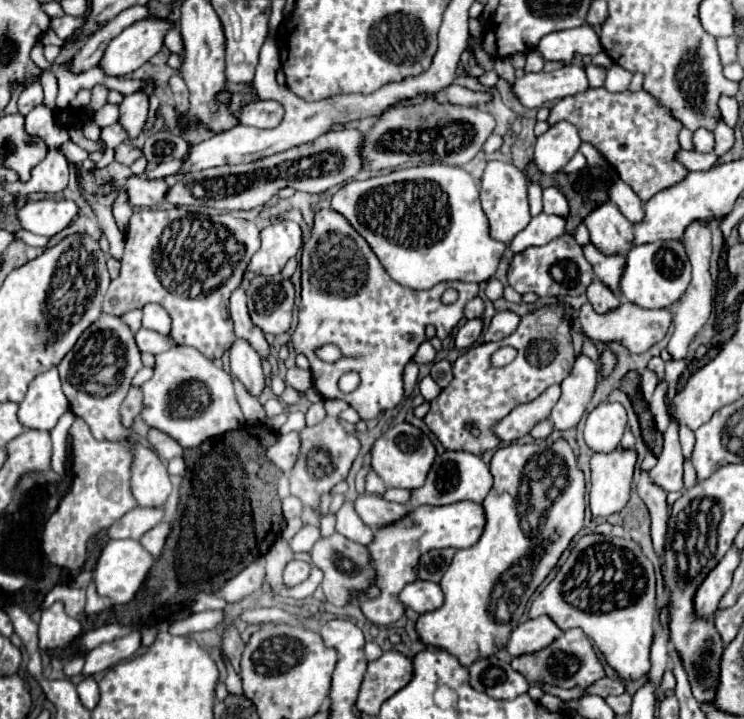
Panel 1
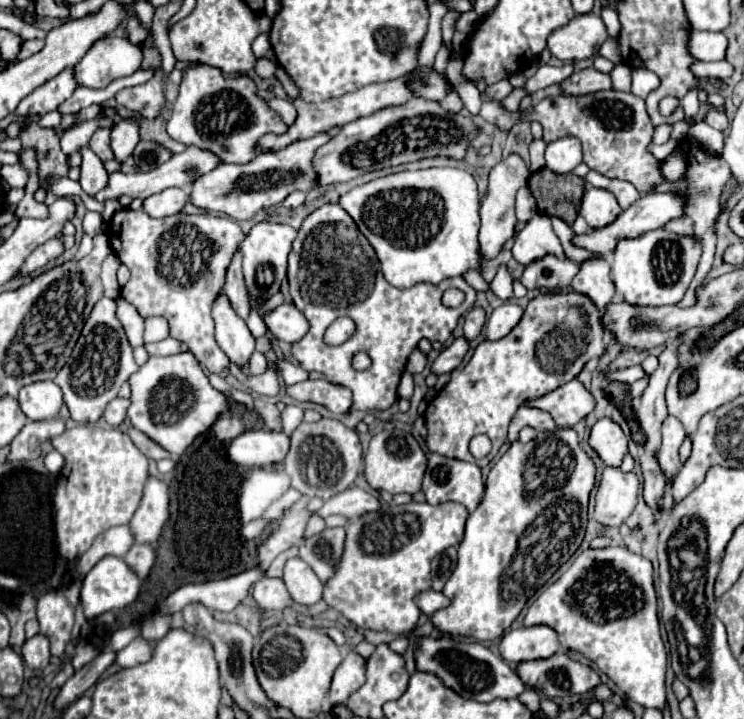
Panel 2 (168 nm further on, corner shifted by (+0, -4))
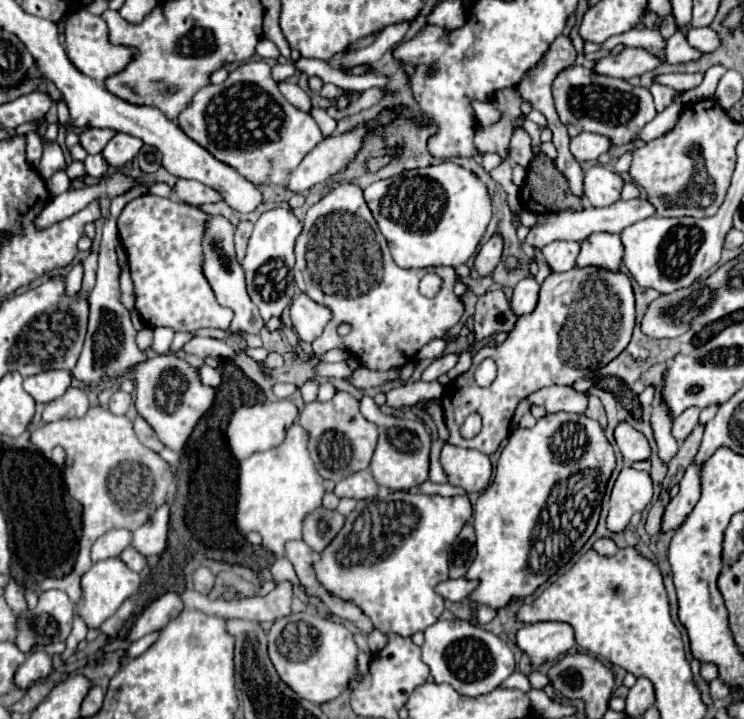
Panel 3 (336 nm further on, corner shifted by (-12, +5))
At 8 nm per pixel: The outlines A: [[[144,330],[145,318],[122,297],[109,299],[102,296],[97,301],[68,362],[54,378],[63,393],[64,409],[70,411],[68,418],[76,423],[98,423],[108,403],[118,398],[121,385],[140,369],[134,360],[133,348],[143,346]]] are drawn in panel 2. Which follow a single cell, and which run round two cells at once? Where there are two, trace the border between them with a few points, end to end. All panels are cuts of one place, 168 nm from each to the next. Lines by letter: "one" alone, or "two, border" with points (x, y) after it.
A: two, border (115, 299), (116, 318), (123, 328), (127, 341), (133, 347)

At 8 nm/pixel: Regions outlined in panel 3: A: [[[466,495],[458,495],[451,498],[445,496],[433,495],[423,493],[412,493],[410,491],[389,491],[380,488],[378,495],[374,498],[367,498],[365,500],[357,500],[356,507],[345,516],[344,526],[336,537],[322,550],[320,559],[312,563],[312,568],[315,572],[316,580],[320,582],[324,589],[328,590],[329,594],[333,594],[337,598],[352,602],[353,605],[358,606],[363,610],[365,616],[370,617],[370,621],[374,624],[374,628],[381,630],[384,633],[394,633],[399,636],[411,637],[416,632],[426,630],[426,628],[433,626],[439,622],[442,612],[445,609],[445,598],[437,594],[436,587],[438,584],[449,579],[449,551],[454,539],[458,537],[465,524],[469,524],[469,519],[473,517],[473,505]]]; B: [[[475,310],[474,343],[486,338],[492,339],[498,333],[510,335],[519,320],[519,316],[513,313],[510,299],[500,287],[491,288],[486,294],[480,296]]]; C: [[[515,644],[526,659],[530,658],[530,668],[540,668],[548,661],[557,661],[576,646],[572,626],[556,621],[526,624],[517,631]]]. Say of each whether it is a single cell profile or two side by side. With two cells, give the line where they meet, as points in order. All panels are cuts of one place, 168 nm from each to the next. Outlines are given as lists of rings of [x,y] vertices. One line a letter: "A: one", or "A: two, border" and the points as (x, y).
A: one
B: one
C: one

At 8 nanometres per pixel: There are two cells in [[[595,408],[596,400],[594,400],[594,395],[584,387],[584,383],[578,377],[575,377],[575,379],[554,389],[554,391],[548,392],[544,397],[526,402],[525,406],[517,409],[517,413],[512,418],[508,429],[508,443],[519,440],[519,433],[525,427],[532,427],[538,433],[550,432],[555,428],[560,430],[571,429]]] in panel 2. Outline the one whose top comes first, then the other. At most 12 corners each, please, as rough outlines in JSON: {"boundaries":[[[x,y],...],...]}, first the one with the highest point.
{"boundaries":[[[575,377],[525,406],[548,411],[560,430],[596,408]],[[534,406],[517,409],[508,429],[508,443],[525,427],[536,432],[557,428],[554,418]]]}

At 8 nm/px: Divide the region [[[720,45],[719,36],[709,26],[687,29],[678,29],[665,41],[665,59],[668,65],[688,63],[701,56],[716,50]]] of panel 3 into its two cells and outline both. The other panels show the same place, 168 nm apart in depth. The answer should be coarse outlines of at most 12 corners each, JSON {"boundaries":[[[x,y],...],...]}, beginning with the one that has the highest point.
{"boundaries":[[[709,26],[687,29],[690,46],[701,53],[720,45]],[[683,29],[665,41],[664,62],[688,63],[701,56]]]}

